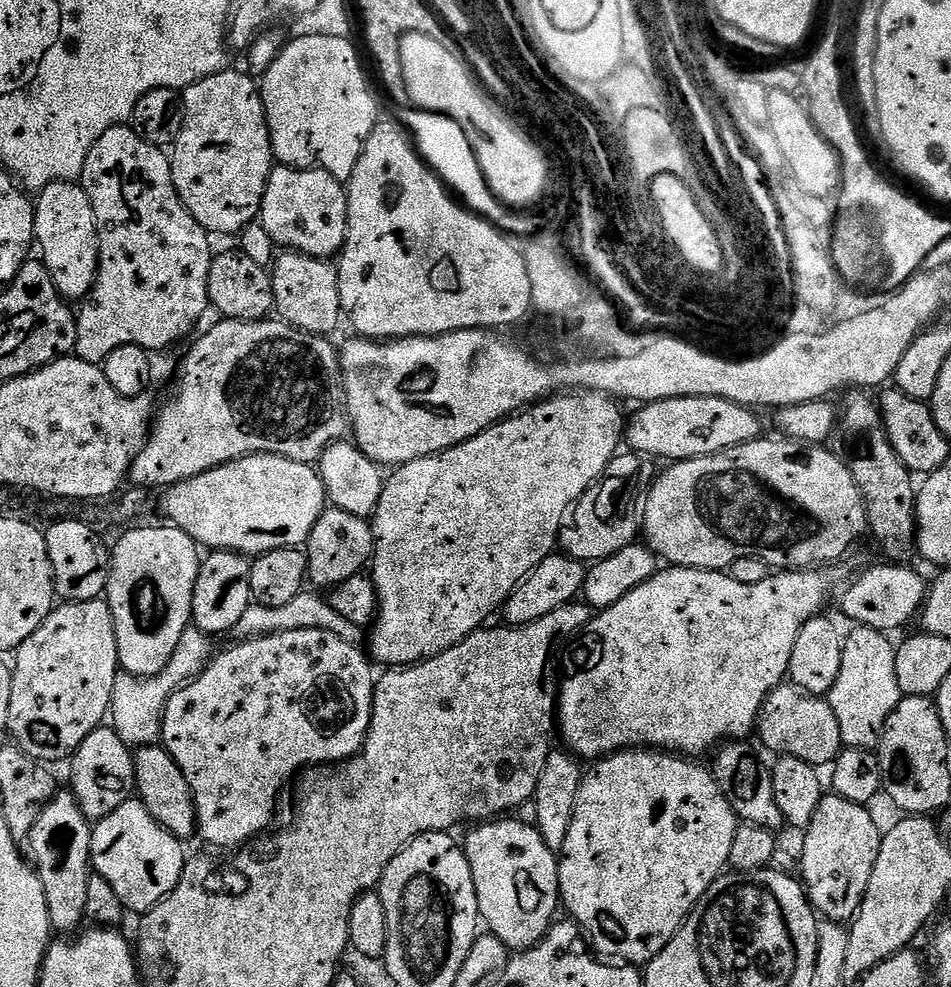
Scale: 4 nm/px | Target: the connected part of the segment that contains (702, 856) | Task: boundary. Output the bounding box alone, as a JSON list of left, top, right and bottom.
[559,750,738,966]

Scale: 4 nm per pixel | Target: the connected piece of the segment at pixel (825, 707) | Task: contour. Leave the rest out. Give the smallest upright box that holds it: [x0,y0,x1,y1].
[758,683,842,766]

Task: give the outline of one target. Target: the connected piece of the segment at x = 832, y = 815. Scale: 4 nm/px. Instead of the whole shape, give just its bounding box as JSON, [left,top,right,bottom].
[799,794,882,925]

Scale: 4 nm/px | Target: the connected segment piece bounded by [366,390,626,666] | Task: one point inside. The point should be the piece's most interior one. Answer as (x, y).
(456, 533)

